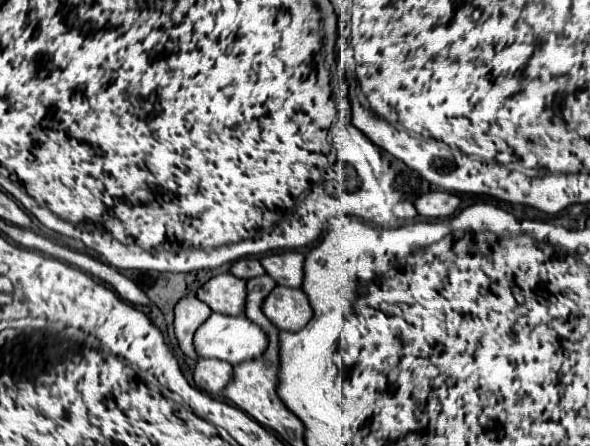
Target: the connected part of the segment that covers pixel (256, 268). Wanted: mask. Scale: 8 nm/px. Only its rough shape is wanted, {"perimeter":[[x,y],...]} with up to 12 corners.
{"perimeter":[[239,259],[231,275],[253,279],[265,275],[257,259]]}

